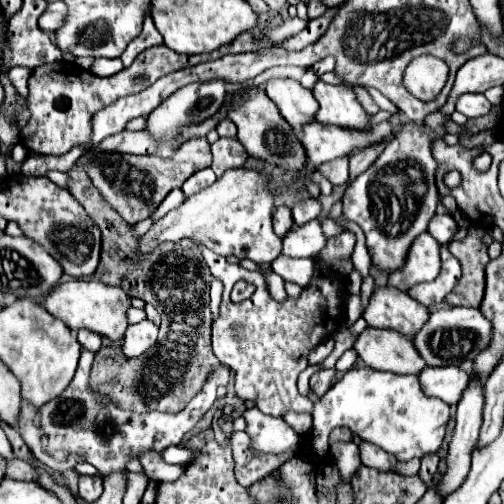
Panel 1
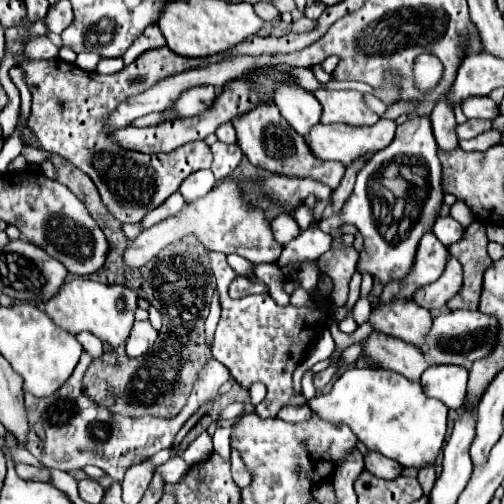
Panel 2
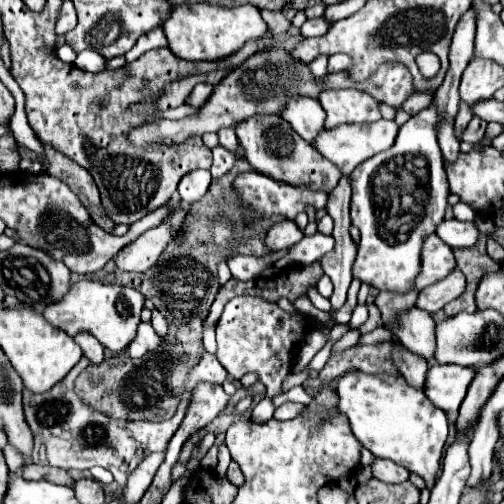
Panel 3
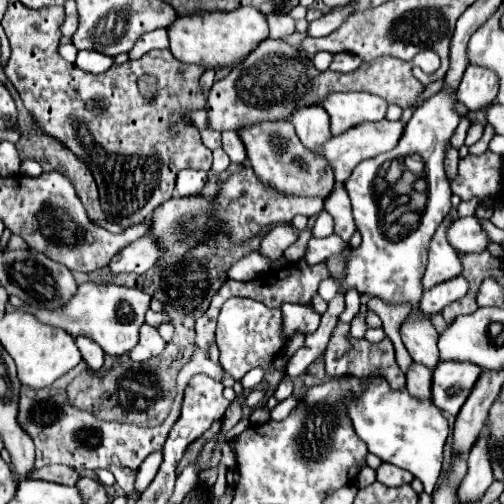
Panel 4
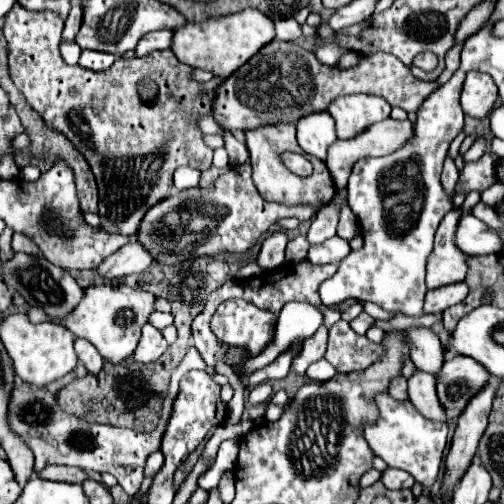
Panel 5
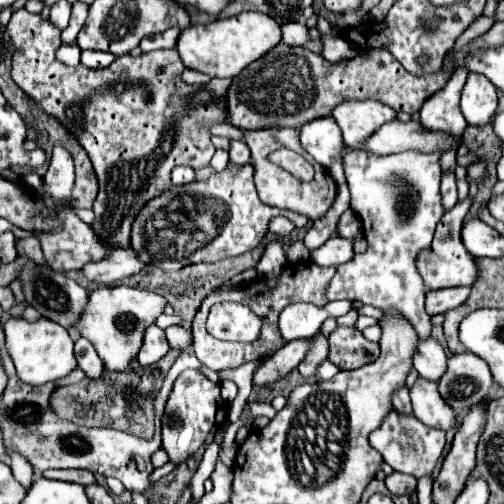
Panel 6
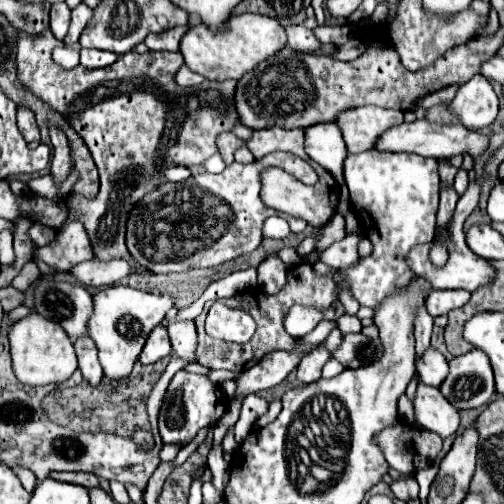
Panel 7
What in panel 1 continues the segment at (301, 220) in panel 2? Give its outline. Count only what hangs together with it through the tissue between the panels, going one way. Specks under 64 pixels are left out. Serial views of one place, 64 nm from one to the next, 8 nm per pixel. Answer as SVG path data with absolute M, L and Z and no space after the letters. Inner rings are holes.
M314 198L300 200L300 202L294 204L294 208L292 208L292 216L294 216L294 222L296 222L298 226L314 220L318 214L320 214L320 202L314 200Z

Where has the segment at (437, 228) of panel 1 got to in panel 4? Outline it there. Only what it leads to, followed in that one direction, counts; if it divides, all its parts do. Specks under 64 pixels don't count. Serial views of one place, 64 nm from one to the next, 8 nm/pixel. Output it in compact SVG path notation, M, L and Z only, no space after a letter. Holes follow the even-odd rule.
M476 216L458 218L452 222L452 228L448 228L448 242L460 252L484 252L490 244L488 234L482 230L482 224Z

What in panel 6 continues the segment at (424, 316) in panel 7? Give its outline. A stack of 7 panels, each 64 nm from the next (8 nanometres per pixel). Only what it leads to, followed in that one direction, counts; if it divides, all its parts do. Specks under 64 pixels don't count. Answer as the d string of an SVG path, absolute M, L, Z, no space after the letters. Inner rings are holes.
M352 150L344 156L344 174L352 194L352 210L362 222L368 250L338 266L328 286L328 300L360 300L380 310L396 308L414 326L420 340L430 336L430 316L424 310L424 280L416 272L416 256L426 248L444 208L440 200L440 154L400 152L376 156L368 150Z

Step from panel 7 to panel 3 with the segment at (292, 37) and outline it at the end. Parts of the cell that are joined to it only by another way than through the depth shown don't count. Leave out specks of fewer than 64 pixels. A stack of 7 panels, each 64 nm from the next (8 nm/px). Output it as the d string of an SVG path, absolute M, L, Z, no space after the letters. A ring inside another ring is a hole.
M262 12L262 18L268 24L268 28L272 30L272 34L286 32L290 28L290 24L292 24L292 22L286 20L286 16L282 12Z

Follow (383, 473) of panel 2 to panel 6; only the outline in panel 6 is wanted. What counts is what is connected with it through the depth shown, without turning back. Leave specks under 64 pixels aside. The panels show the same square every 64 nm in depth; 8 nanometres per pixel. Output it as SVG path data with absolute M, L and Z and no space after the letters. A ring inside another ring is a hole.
M394 472L394 474L386 476L386 488L390 490L390 494L396 494L396 496L404 496L404 494L412 496L416 490L416 478Z

